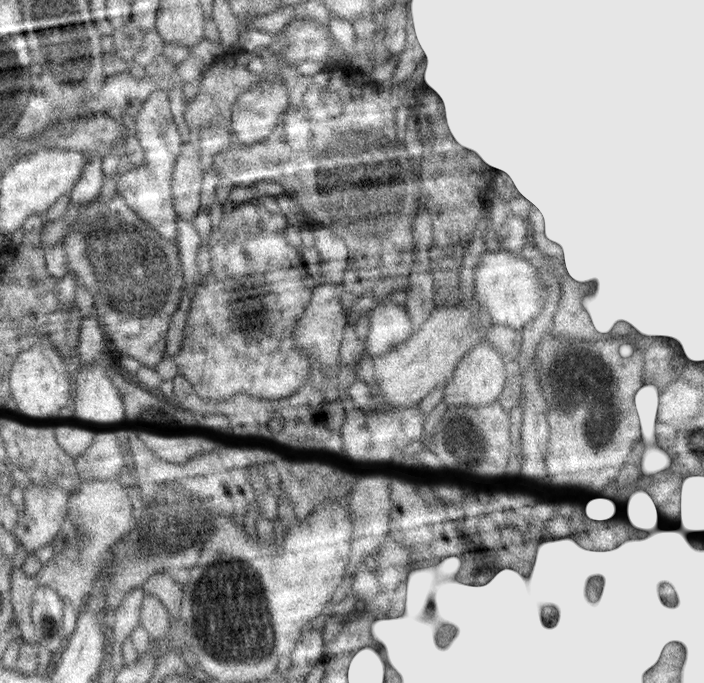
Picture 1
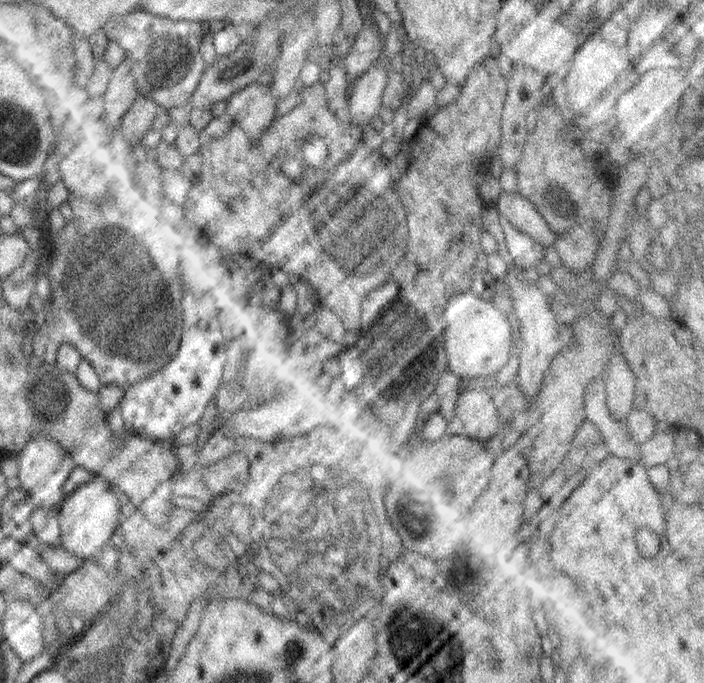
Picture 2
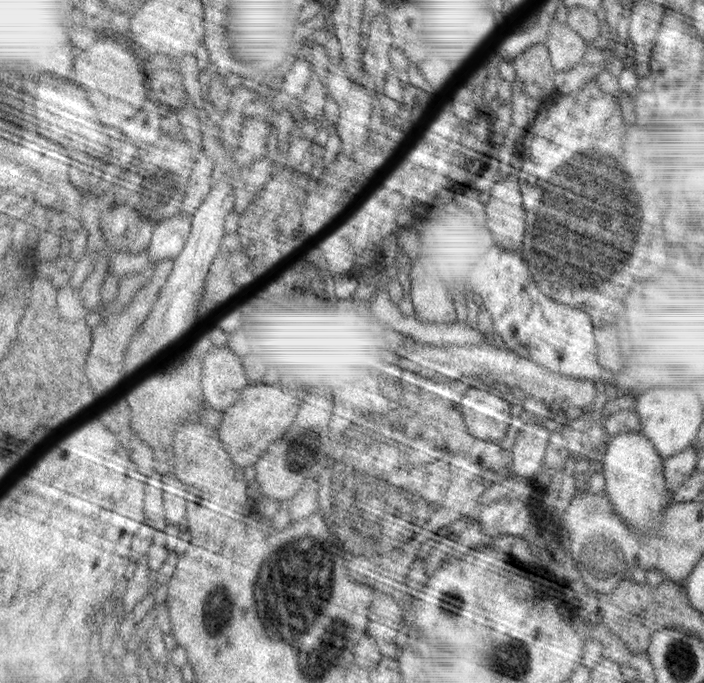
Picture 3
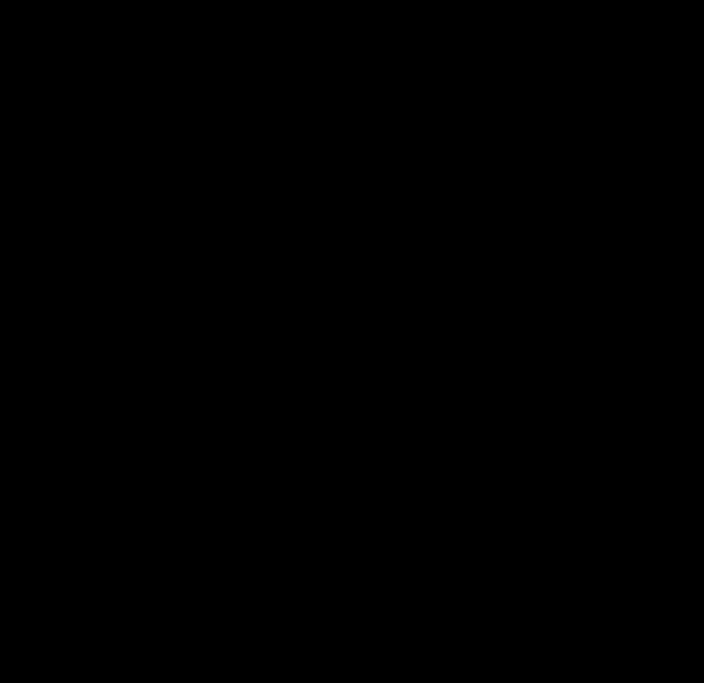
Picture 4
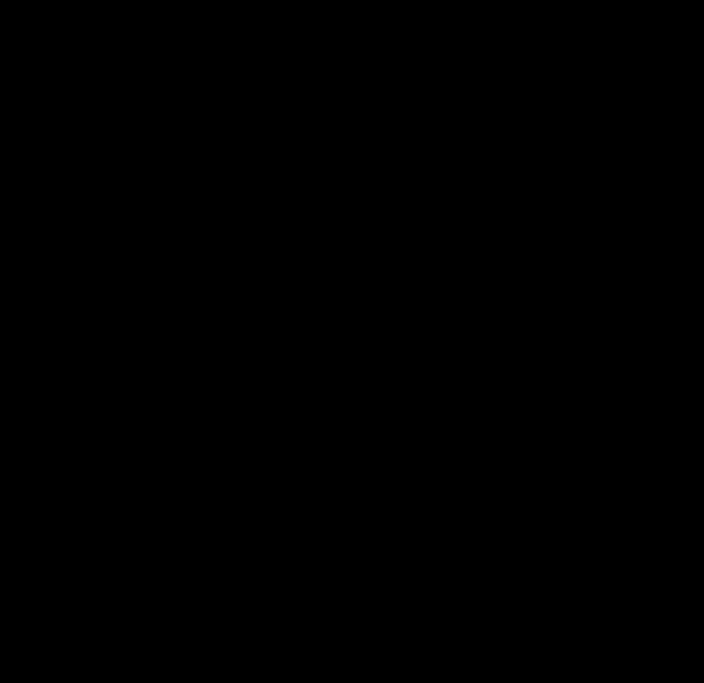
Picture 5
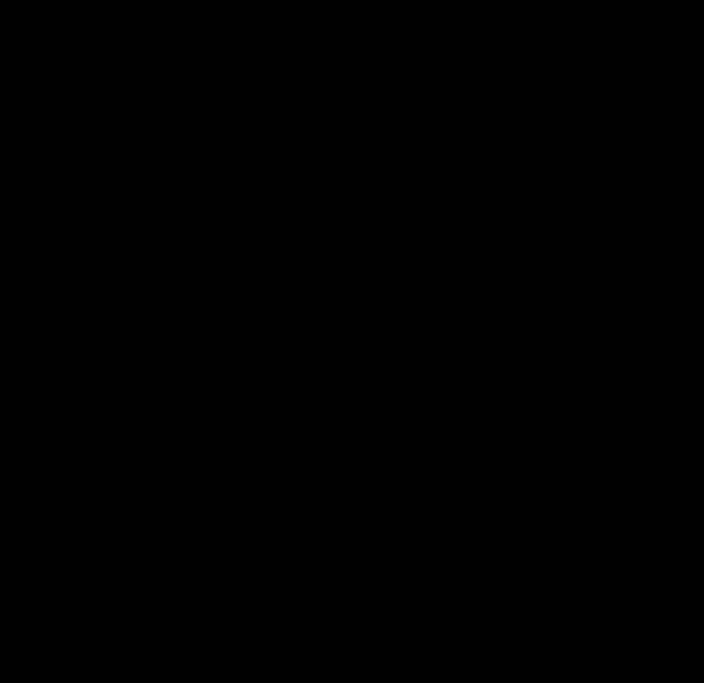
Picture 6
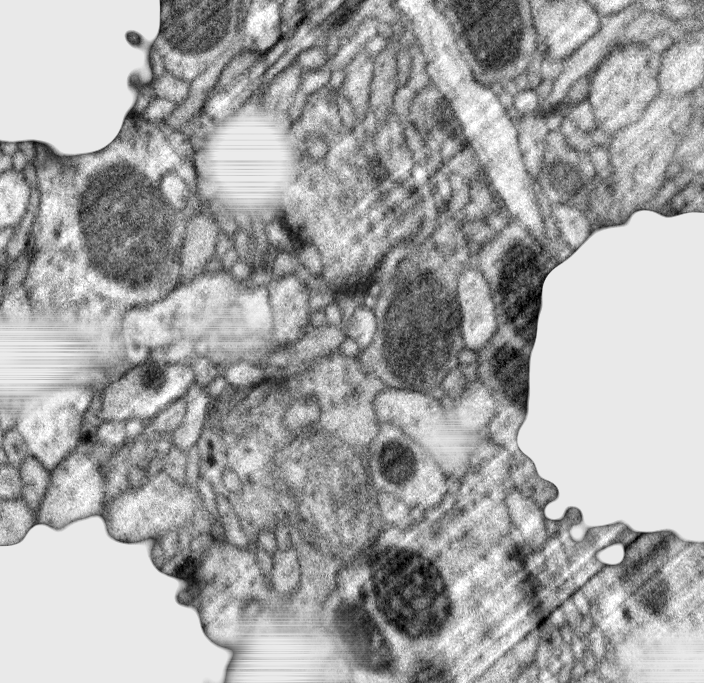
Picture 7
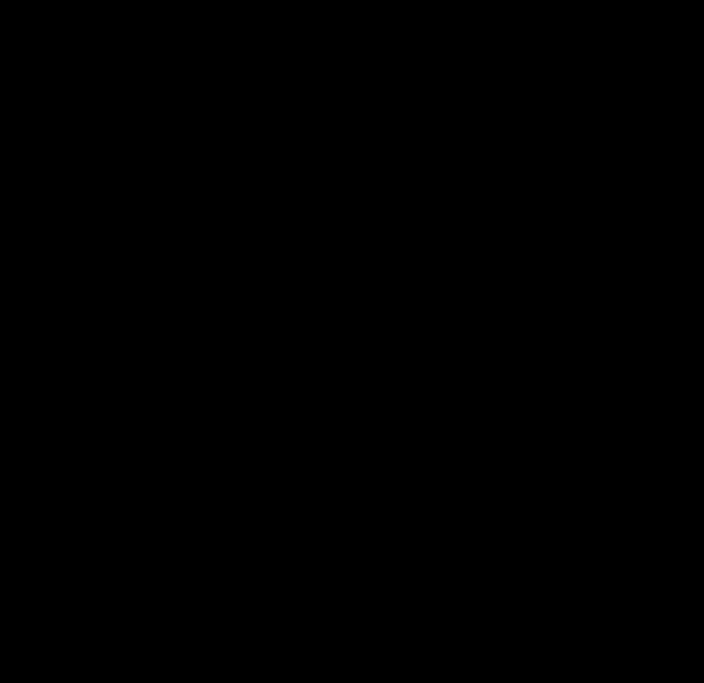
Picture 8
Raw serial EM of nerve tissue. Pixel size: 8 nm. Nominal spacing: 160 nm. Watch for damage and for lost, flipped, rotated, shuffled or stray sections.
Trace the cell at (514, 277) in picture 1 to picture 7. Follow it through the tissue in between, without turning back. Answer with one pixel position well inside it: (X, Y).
(476, 314)

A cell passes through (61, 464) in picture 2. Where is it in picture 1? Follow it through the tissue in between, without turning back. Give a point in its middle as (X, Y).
(38, 380)

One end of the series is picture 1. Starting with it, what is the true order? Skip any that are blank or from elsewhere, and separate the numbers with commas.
1, 2, 3, 7

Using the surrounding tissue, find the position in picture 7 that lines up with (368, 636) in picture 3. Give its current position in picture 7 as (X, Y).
(342, 641)

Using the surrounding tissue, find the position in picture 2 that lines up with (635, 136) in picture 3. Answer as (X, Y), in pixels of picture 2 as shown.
(60, 212)

